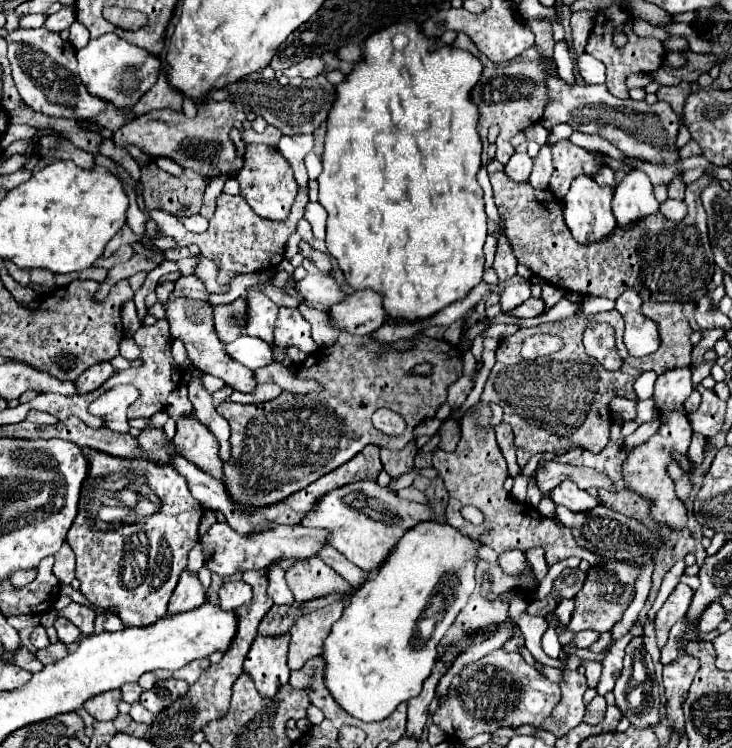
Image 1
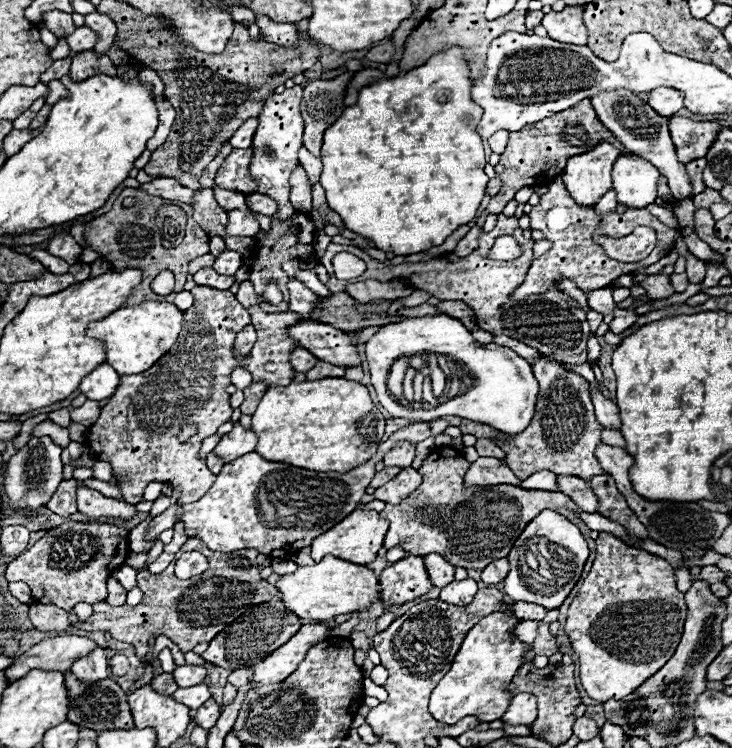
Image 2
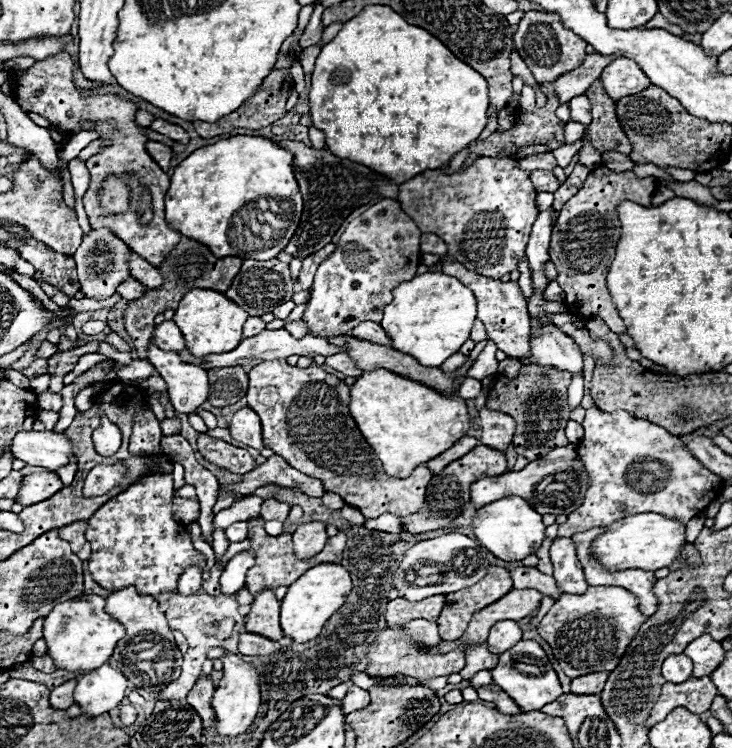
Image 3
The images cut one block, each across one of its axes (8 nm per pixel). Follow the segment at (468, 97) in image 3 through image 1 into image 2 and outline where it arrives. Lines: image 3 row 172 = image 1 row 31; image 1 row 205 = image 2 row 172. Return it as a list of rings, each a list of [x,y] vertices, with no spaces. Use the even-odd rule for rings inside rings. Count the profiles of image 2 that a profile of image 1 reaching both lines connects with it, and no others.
[[[448,48],[444,52],[434,54],[432,58],[428,58],[426,64],[402,74],[402,76],[394,76],[394,78],[382,78],[380,82],[374,82],[370,86],[360,88],[358,92],[358,100],[354,106],[344,108],[342,116],[324,130],[324,144],[322,144],[322,174],[320,174],[320,184],[326,190],[326,198],[328,198],[328,206],[338,212],[346,224],[348,230],[370,238],[376,248],[388,252],[394,250],[396,254],[418,254],[422,250],[428,250],[432,246],[440,246],[456,228],[460,228],[462,224],[468,224],[470,220],[474,220],[476,210],[480,206],[480,200],[486,192],[486,184],[488,184],[488,176],[484,174],[484,164],[486,164],[486,156],[484,156],[484,146],[482,146],[482,138],[476,132],[478,122],[482,118],[482,108],[472,100],[470,92],[474,86],[474,80],[470,78],[468,72],[468,60],[464,58],[464,50],[462,48]]]

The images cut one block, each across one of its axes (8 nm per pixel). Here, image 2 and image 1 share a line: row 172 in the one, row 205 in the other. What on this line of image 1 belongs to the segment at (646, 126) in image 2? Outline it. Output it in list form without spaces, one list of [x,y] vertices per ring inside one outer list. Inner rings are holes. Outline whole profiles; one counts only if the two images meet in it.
[[[666,200],[664,204],[660,204],[660,212],[674,222],[680,222],[686,218],[686,204],[682,200]]]

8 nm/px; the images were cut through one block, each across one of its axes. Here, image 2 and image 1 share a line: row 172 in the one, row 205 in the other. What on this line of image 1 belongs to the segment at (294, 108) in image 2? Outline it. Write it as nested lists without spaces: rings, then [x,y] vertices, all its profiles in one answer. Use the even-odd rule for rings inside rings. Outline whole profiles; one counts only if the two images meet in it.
[[[264,144],[246,146],[244,168],[236,174],[236,180],[240,184],[240,194],[252,206],[252,210],[256,210],[256,214],[268,220],[284,220],[288,216],[288,210],[298,192],[298,184],[294,180],[290,164],[280,152],[272,152]]]

